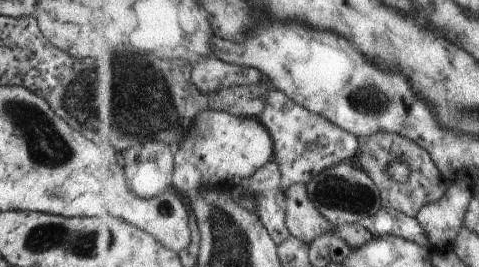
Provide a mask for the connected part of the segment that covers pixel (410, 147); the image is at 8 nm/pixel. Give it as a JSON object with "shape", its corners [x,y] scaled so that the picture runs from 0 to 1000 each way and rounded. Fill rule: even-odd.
{"shape":[[[787,494],[752,509],[752,524],[756,539],[741,603],[779,659],[795,704],[804,779],[825,779],[871,816],[883,775],[923,749],[939,712],[944,682],[921,640],[900,569],[868,528],[825,494]],[[820,599],[854,610],[860,637],[852,682],[835,685],[812,655],[812,610]]]}

